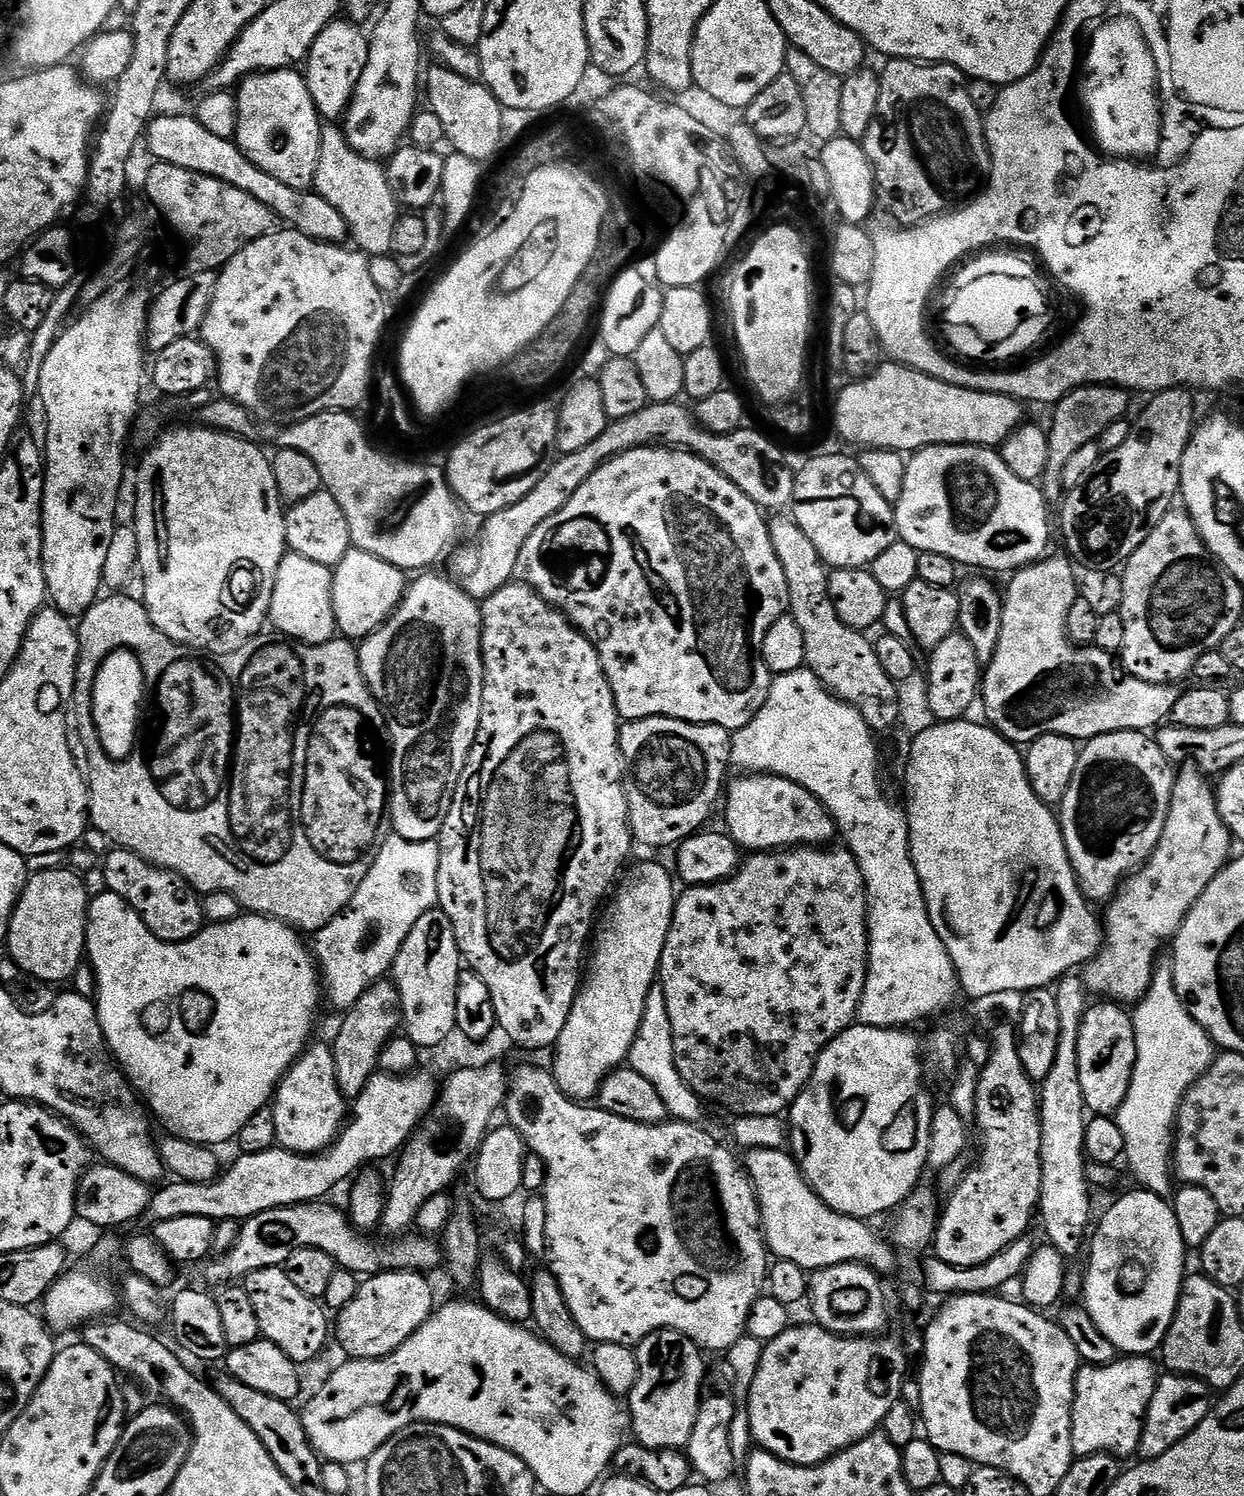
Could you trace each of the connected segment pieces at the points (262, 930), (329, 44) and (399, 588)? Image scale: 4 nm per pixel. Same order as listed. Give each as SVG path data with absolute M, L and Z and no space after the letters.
M107 890L101 893L101 896L93 895L88 906L86 960L88 964L92 963L92 972L96 975L94 1003L108 1051L112 1053L121 1072L128 1077L129 1084L142 1097L149 1113L158 1124L160 1119L165 1133L205 1146L217 1146L216 1144L224 1144L227 1140L235 1141L242 1126L246 1126L246 1122L250 1122L250 1118L254 1118L258 1110L269 1107L280 1081L313 1039L312 1030L314 1034L318 1024L316 1011L320 1008L320 1002L322 1003L321 974L313 953L307 947L304 949L304 944L300 941L301 933L297 929L281 920L271 920L269 916L255 914L242 914L234 922L225 924L208 924L192 939L183 940L181 944L170 944L157 938L148 929L146 922L142 922L140 915L125 900L118 898L118 894Z
M337 18L324 27L322 34L318 34L308 52L302 75L308 84L310 98L314 98L314 106L325 121L336 122L343 117L362 78L362 70L366 70L369 37L365 29L363 32L360 28L363 27L357 26L351 19Z
M351 548L346 558L332 569L332 601L337 633L353 642L363 641L365 636L379 630L392 617L393 610L404 599L405 587L403 568L382 562L382 558L374 558L374 554L361 548Z

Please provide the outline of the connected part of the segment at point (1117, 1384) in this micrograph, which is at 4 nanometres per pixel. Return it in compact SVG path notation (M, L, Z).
M1125 1355L1123 1358L1117 1358L1113 1364L1084 1366L1076 1373L1076 1393L1074 1394L1074 1402L1072 1403L1072 1450L1077 1457L1093 1456L1095 1452L1107 1452L1109 1456L1125 1458L1124 1456L1130 1455L1131 1452L1133 1455L1139 1449L1142 1430L1144 1429L1144 1419L1148 1413L1150 1398L1154 1398L1154 1390L1156 1389L1156 1381L1158 1379L1158 1371L1156 1372L1155 1366L1150 1361L1151 1359L1148 1356Z

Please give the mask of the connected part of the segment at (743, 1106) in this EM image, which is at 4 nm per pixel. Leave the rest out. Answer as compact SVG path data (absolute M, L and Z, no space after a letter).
M805 846L774 852L753 852L736 869L735 876L718 884L688 886L679 893L676 909L672 912L672 925L662 950L658 986L664 992L666 1010L670 1014L678 1074L701 1101L713 1100L736 1112L737 1117L780 1116L791 1109L792 1103L800 1097L800 1091L810 1082L812 1071L816 1068L816 1058L824 1047L847 1028L853 1027L868 973L868 899L858 862L847 847L836 847Z

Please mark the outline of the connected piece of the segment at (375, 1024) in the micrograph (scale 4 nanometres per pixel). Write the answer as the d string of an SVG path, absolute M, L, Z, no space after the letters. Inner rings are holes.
M388 978L371 984L358 998L357 1004L343 1013L340 1029L330 1047L334 1054L336 1081L345 1101L354 1102L358 1099L366 1082L370 1082L370 1078L377 1075L382 1050L401 1031L403 1019L400 995L395 983Z

